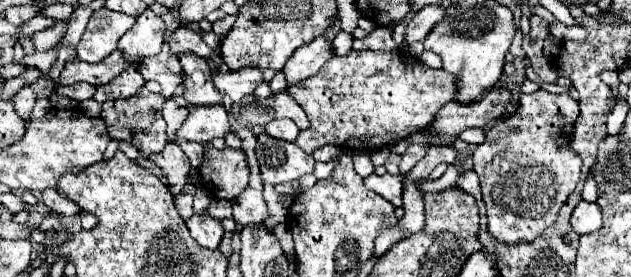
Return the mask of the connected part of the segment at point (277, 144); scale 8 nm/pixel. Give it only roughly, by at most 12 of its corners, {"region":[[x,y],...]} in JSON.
{"region":[[258,136],[268,206],[272,186],[314,170],[298,144]]}

